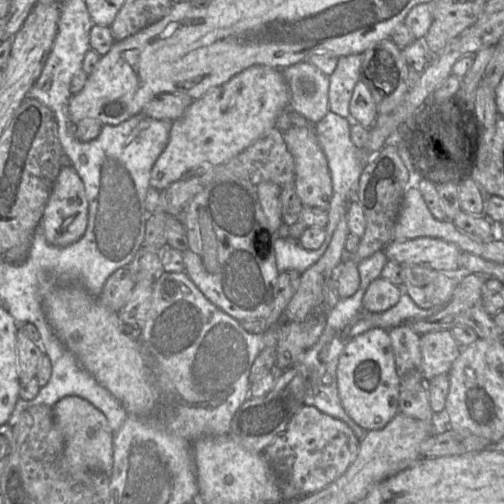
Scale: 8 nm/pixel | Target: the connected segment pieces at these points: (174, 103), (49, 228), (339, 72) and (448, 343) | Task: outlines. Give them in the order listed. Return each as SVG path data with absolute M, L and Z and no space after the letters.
M160 93L148 101L140 113L157 120L174 121L183 115L192 101L185 94Z
M61 166L40 222L45 238L51 245L68 246L84 235L87 223L88 201L84 183L73 166Z
M362 54L341 56L334 72L329 76L329 111L343 117L350 116L349 105L356 83L360 80Z
M449 330L431 331L421 335L422 374L424 381L448 373L461 352Z

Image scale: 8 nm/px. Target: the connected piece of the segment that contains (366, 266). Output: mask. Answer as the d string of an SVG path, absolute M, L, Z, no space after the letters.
M379 250L372 256L358 263L360 285L358 290L351 297L339 299L336 306L327 314L326 325L318 341L302 355L297 357L296 362L290 368L299 368L306 371L308 389L304 397L304 404L317 408L324 414L341 420L354 433L361 442L368 431L357 425L346 413L341 403L337 384L337 366L341 353L345 346L356 336L372 328L390 330L403 325L409 321L424 319L437 313L442 307L422 309L417 306L408 293L403 293L398 303L382 313L362 312L363 296L372 281L381 277L381 272L388 261L385 251Z

